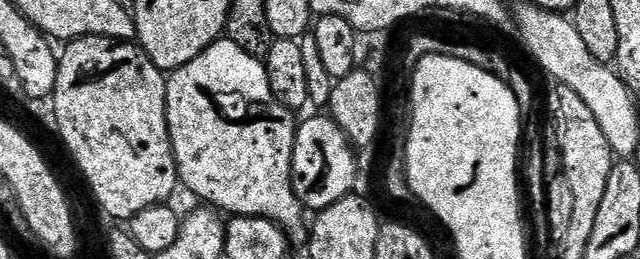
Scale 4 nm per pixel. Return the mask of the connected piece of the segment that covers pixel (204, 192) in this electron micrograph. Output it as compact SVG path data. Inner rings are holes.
M218 39L206 47L191 63L168 74L167 123L173 144L180 184L198 197L198 202L225 215L266 217L285 230L290 242L304 242L307 216L301 200L295 195L291 179L291 159L299 124L294 110L283 107L271 95L264 60L247 55L234 41Z

